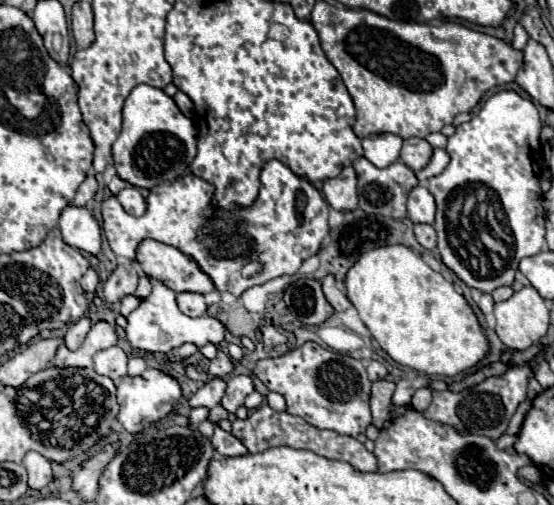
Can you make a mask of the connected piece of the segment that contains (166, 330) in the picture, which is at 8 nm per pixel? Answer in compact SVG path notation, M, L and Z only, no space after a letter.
M154 282L150 296L144 298L140 306L126 320L128 320L128 326L124 330L130 346L146 352L170 352L172 348L182 346L184 342L190 342L198 348L206 344L218 346L224 340L224 332L226 332L224 324L220 324L212 316L198 316L198 318L184 316L176 304L176 292L168 290L164 284L158 284L158 282Z

